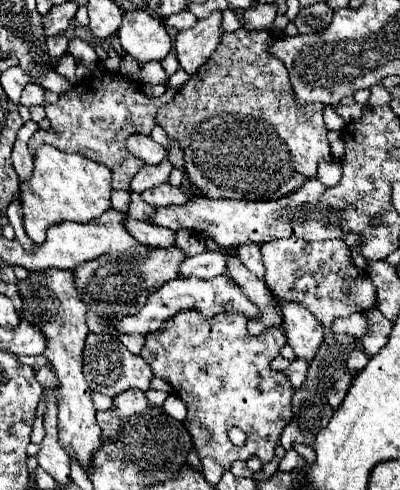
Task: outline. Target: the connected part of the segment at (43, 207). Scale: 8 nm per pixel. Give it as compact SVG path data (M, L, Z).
M42 146L34 154L32 176L20 184L22 226L36 244L44 242L46 228L60 222L90 222L110 208L112 174L106 166L80 154L66 154L54 146Z

